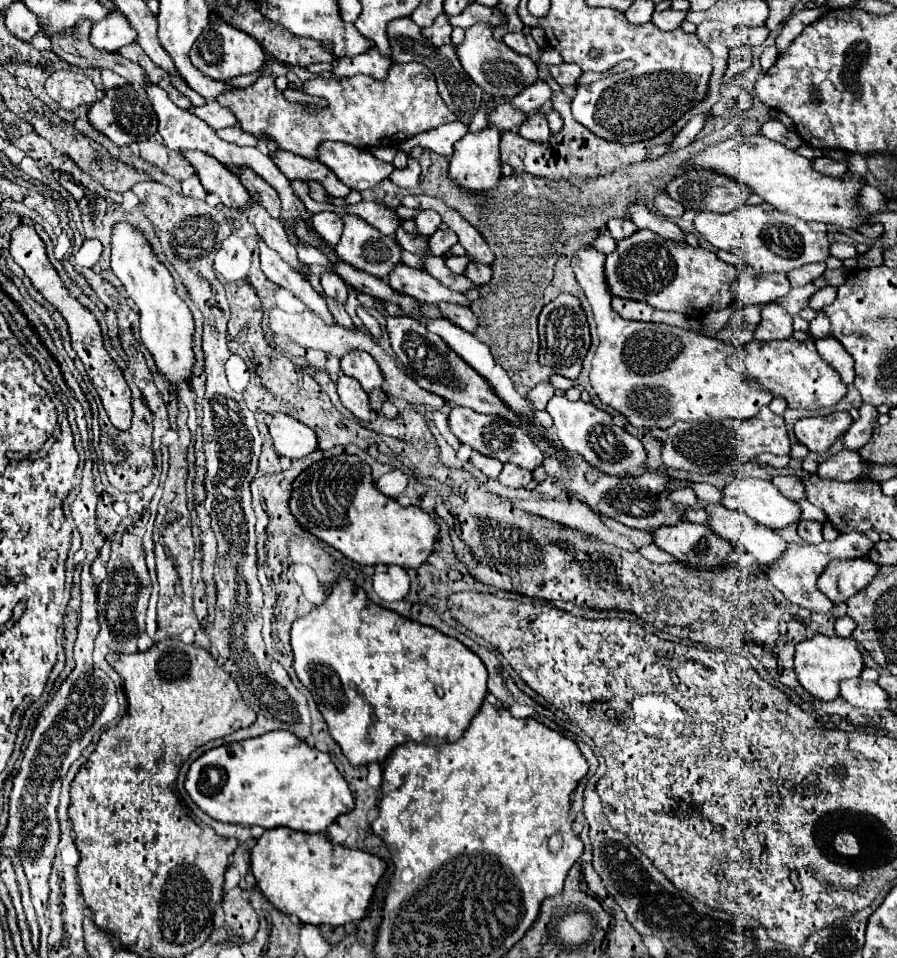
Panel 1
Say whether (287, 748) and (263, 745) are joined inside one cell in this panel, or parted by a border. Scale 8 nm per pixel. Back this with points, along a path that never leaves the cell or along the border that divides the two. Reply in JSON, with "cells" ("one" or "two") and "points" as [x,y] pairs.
{"cells":"one","points":[[275,746]]}

